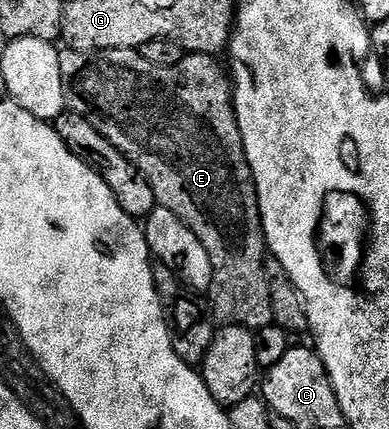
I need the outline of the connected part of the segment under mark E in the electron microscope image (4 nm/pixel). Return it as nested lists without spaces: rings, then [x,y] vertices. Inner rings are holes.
[[[108,48],[102,52],[62,51],[59,66],[63,74],[63,94],[65,95],[68,111],[87,118],[87,122],[91,122],[91,126],[95,126],[95,130],[99,130],[99,134],[103,134],[107,138],[107,142],[111,142],[111,146],[118,148],[145,175],[147,182],[151,182],[151,190],[155,190],[158,205],[171,210],[171,214],[179,214],[179,218],[195,234],[195,238],[199,238],[199,242],[203,242],[207,254],[211,254],[213,285],[209,287],[207,300],[211,305],[214,317],[222,325],[237,324],[240,328],[256,330],[266,328],[268,324],[274,323],[271,290],[269,289],[271,272],[265,269],[265,256],[267,260],[265,231],[261,225],[261,215],[257,205],[257,191],[251,174],[251,166],[247,162],[247,154],[243,146],[243,134],[239,130],[239,122],[233,105],[233,82],[230,73],[223,67],[222,61],[220,64],[217,60],[220,59],[200,54],[187,54],[175,66],[160,68],[151,62],[147,62],[147,58],[143,58],[138,49]]]

